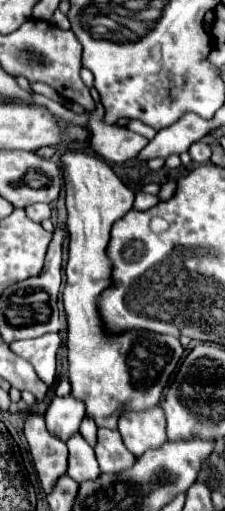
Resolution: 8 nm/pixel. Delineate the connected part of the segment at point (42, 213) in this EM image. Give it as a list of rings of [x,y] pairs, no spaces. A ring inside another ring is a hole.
[[[35,204],[35,206],[27,206],[27,208],[25,208],[25,212],[27,212],[27,216],[29,216],[31,220],[35,220],[35,222],[41,222],[41,220],[49,218],[49,214],[51,214],[51,208],[49,208],[47,204]]]

